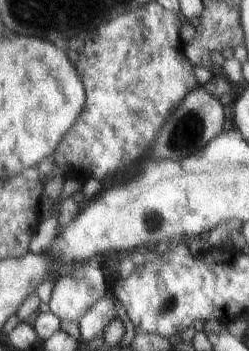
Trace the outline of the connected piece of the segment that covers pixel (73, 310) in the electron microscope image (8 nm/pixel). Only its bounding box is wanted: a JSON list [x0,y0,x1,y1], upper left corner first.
[49,262,107,322]

